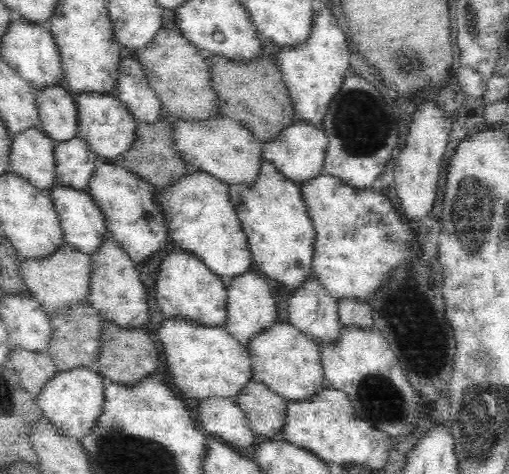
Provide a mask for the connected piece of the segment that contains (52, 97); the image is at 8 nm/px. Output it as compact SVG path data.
M63 84L33 88L37 108L37 128L54 141L77 136L76 105Z

